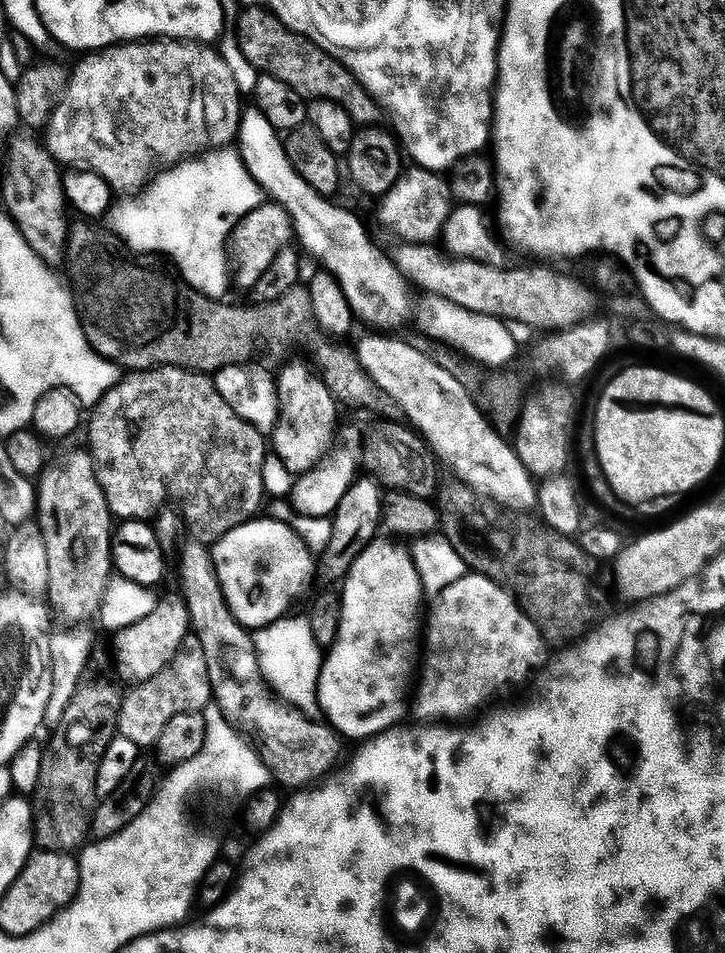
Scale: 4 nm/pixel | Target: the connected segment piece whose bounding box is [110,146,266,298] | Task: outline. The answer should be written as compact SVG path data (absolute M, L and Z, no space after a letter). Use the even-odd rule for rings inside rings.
M225 146L199 158L185 160L183 164L161 172L139 195L125 199L128 200L125 204L117 203L110 212L113 230L130 247L140 248L136 250L144 254L159 254L161 257L164 255L176 260L177 266L180 267L179 275L184 283L201 292L203 296L213 298L223 297L223 292L228 288L230 256L224 253L224 243L229 243L230 237L244 217L266 200L266 192L255 180L249 165L244 165L239 154L231 152L232 150L231 147Z

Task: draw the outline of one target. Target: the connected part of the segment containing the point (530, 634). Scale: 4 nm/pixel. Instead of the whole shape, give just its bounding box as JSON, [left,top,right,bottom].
[412,574,540,722]

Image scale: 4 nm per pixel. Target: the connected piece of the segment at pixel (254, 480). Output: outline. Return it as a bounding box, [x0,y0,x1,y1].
[87,368,270,546]

